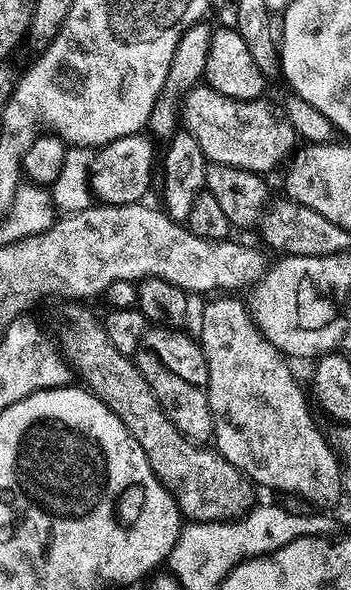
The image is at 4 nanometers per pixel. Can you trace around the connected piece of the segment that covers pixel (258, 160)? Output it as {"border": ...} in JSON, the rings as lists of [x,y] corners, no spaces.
{"border":[[[198,85],[184,100],[182,121],[185,130],[190,132],[199,148],[204,153],[205,160],[211,163],[234,165],[235,168],[246,169],[256,174],[269,174],[268,171],[276,168],[285,158],[285,161],[295,152],[298,145],[298,136],[293,126],[285,117],[281,104],[258,99],[232,99],[207,85]]]}

